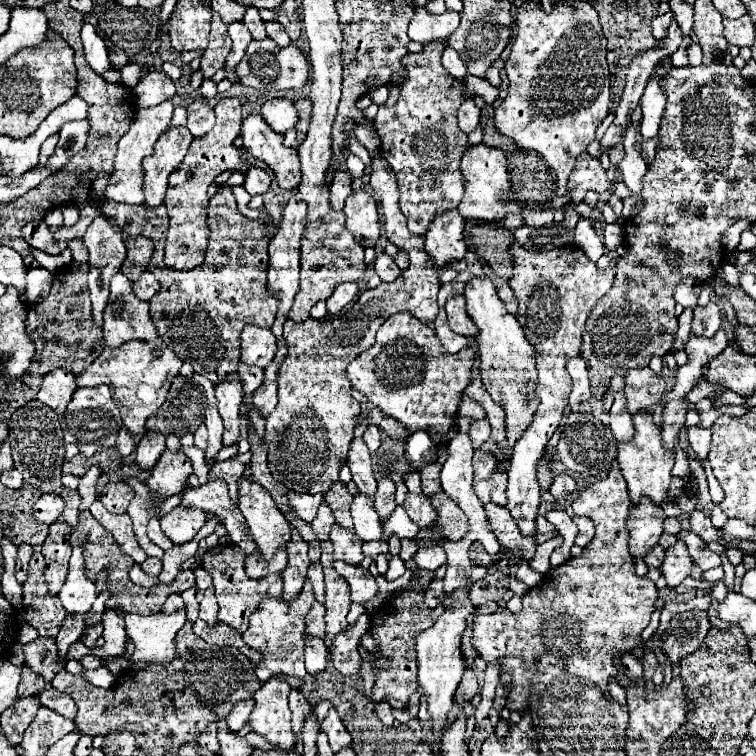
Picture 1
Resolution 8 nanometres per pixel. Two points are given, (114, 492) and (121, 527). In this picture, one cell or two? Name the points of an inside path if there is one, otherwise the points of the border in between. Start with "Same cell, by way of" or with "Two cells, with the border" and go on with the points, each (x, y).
Two cells, with the border (100, 499), (102, 501), (102, 504), (104, 504), (104, 506), (106, 507), (106, 510), (108, 512), (111, 512), (112, 514), (122, 515), (130, 512)

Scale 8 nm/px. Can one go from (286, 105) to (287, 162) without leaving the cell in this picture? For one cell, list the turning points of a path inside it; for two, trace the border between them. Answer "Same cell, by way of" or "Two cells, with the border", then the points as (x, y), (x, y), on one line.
Two cells, with the border (260, 113), (262, 115), (262, 118), (264, 118), (265, 123), (268, 123), (269, 127), (272, 128), (274, 132), (284, 133)

